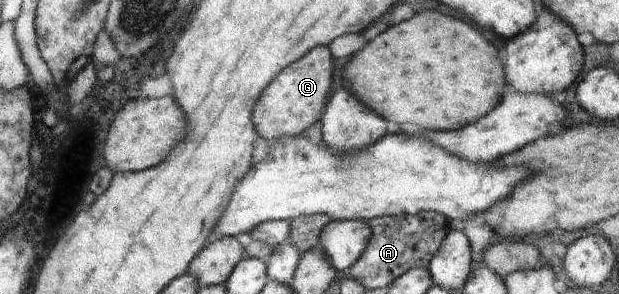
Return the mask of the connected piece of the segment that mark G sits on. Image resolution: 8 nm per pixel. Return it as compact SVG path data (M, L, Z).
M315 46L307 56L287 66L263 92L263 98L253 106L253 126L257 136L267 140L278 140L299 136L324 113L331 81L333 80L333 60L327 46Z

